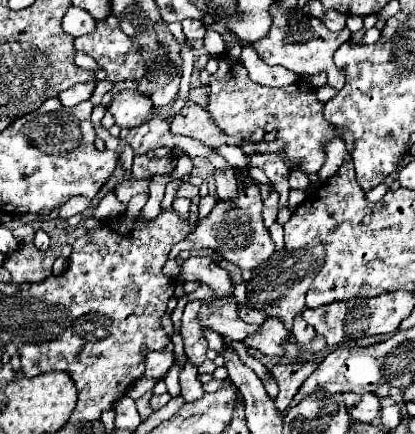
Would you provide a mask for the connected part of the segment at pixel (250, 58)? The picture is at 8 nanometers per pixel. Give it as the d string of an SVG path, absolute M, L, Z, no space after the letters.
M248 44L242 48L242 56L240 56L242 66L248 70L248 76L254 82L260 82L264 86L286 86L298 81L298 74L284 68L283 66L274 66L270 68L268 64L262 64L262 60L258 58L256 50Z

